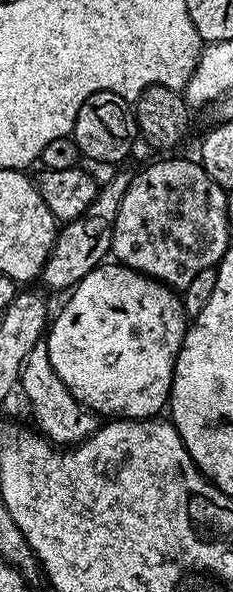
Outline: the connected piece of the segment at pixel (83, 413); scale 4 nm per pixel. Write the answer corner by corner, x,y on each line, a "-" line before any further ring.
40,342
33,346
29,358
23,363
23,375
21,377
21,392
27,399
27,404
31,407
31,416
35,419
34,427
46,439
56,446
74,446
87,440
101,423
100,417
92,412
90,408
85,408
69,394
65,382
57,378
57,370
49,362
46,343

